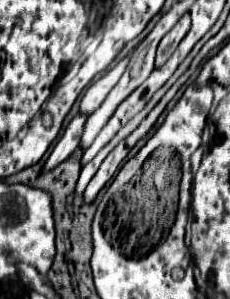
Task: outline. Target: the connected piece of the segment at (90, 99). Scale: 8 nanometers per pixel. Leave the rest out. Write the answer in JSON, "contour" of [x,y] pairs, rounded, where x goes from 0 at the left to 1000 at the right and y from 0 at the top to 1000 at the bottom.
{"contour":[[[578,167],[526,201],[526,207],[509,207],[457,254],[439,254],[422,274],[404,274],[378,301],[370,301],[370,314],[361,314],[361,328],[352,328],[352,348],[343,348],[343,381],[396,381],[396,375],[413,375],[430,355],[439,355],[439,341],[465,328],[465,314],[474,314],[474,301],[517,274],[517,261],[535,254],[535,241],[543,241],[543,227],[552,227],[552,214],[561,214],[561,194],[570,194],[570,181],[578,181]]]}

